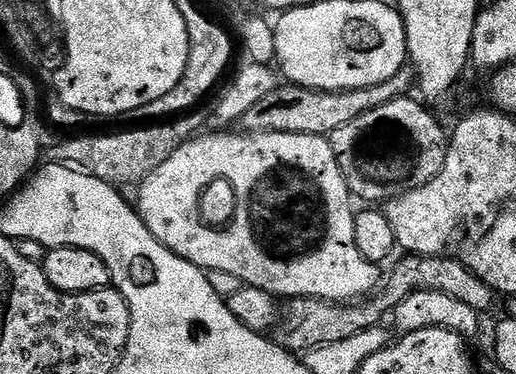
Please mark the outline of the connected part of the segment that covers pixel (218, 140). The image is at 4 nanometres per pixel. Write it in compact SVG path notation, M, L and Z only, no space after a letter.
M276 131L249 133L247 137L227 135L231 133L207 134L200 134L181 145L163 165L138 184L139 203L137 202L137 210L143 219L143 224L147 226L149 233L153 233L157 242L165 245L177 257L202 267L208 273L220 271L223 275L232 275L233 278L240 279L238 281L240 284L256 287L283 301L323 299L328 303L346 304L348 301L362 300L376 290L381 279L381 271L376 264L361 257L361 249L357 249L357 241L355 240L357 211L356 208L351 208L353 196L351 190L345 185L341 165L337 165L337 157L331 148L330 138L321 135L302 135L301 133L277 133Z

